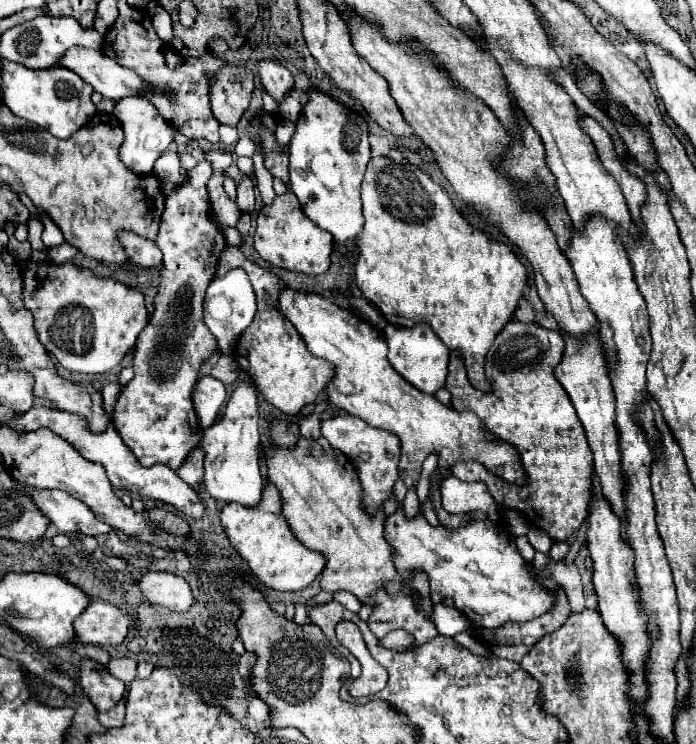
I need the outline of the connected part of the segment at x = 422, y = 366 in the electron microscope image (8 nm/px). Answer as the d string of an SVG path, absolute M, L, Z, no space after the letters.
M421 322L411 328L387 326L385 340L389 344L389 362L391 366L417 389L428 394L435 394L445 386L447 366L449 366L449 348L441 342L441 338L431 330L427 322Z

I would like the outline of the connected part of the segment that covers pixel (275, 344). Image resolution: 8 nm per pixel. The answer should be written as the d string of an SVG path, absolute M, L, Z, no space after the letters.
M227 246L219 258L217 276L223 276L227 270L233 268L243 268L247 272L253 290L257 294L257 314L249 324L249 328L243 332L237 344L237 352L233 352L233 358L237 360L241 370L245 370L251 378L255 378L257 390L265 396L269 404L277 406L283 414L289 416L299 414L299 410L305 404L315 402L319 394L327 388L327 384L335 376L335 366L331 366L327 360L309 354L305 342L299 338L299 332L283 316L279 308L279 292L283 290L283 282L279 276L247 260L239 248Z

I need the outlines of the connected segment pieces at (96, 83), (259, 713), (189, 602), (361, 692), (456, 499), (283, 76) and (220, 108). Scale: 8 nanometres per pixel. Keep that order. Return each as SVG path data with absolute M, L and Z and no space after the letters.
M75 46L67 50L67 54L63 54L63 58L59 58L57 64L81 76L107 100L117 102L125 96L141 94L143 88L143 80L137 74L133 74L133 70L119 66L101 50L87 50Z
M257 696L249 700L249 716L251 716L255 722L265 722L267 714L269 714L269 708L267 708L265 702L261 702Z
M149 572L135 584L153 604L161 604L175 612L187 612L193 606L193 592L189 584L169 572Z
M365 662L361 676L351 684L349 694L353 698L373 696L387 684L387 670L377 662Z
M447 476L445 482L441 482L441 496L443 508L451 514L481 510L489 516L491 522L499 524L501 520L499 508L487 492L487 486L483 486L483 482L463 482L455 476Z
M259 60L259 74L265 92L271 94L275 102L281 102L293 88L291 72L277 60Z
M223 66L219 74L211 74L209 98L213 116L227 126L237 126L249 108L255 88L255 76L245 66Z

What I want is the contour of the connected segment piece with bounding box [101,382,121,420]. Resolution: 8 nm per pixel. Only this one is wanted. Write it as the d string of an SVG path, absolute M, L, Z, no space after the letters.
M111 382L111 384L105 384L103 390L101 390L101 396L103 396L103 406L105 406L105 414L109 416L109 420L113 418L113 406L117 402L117 396L121 392L121 384L119 382Z

